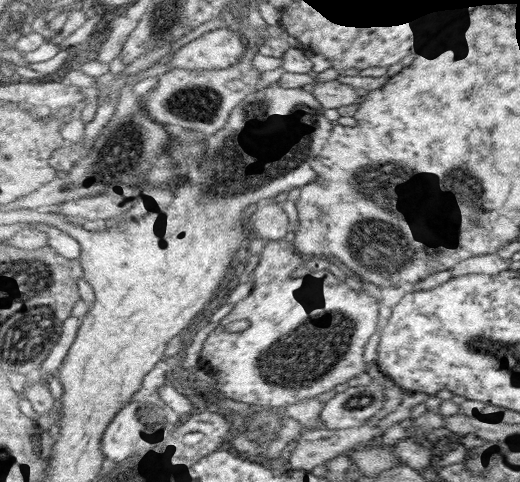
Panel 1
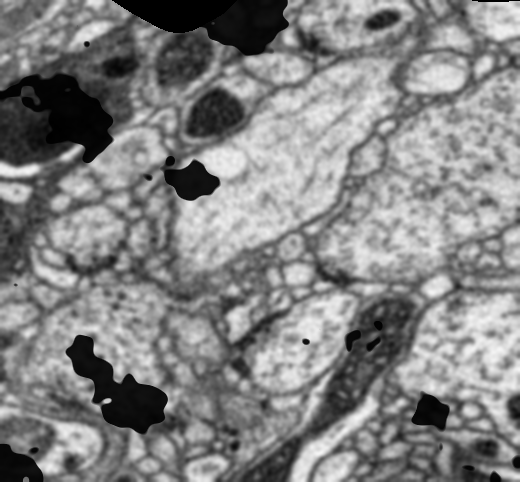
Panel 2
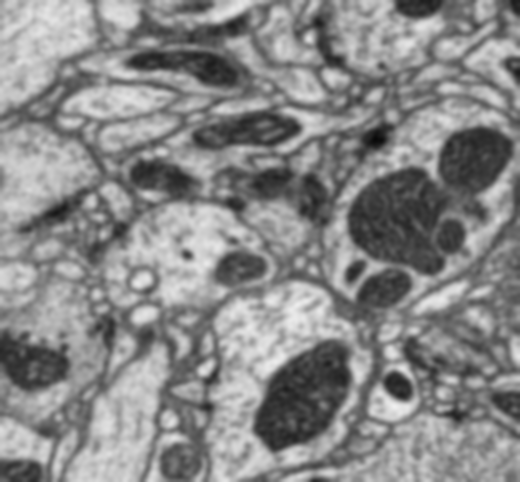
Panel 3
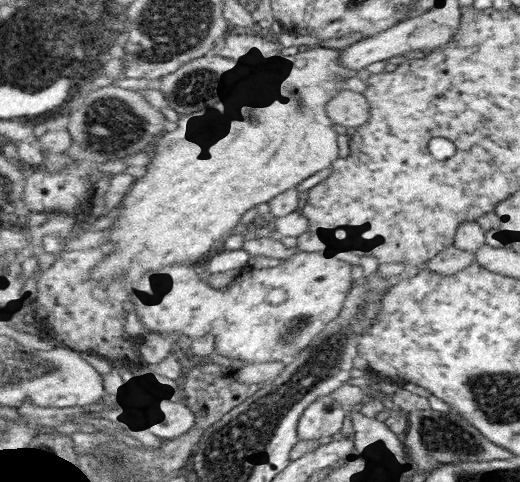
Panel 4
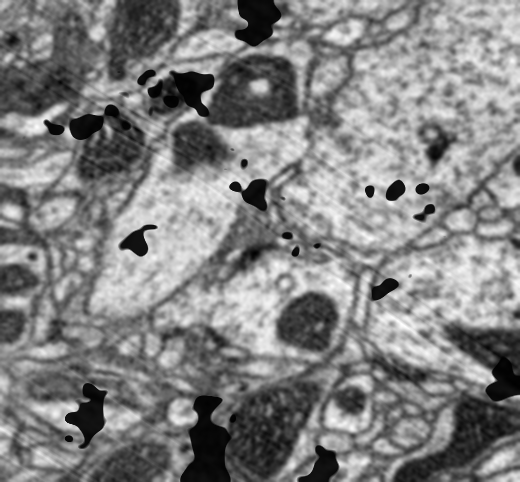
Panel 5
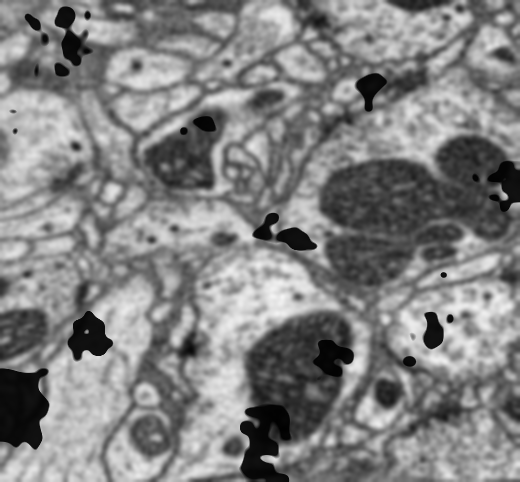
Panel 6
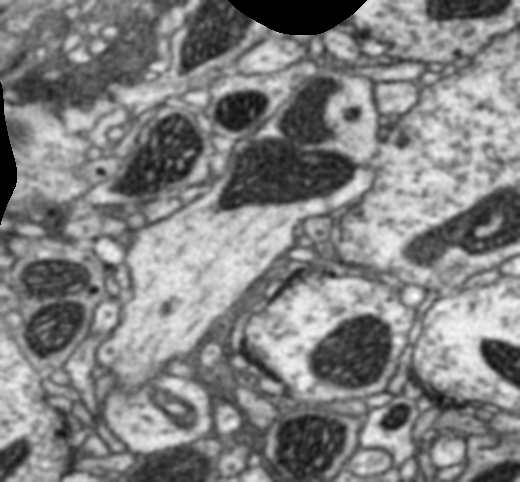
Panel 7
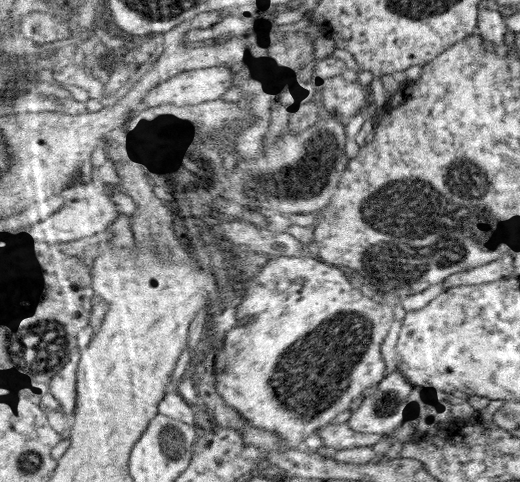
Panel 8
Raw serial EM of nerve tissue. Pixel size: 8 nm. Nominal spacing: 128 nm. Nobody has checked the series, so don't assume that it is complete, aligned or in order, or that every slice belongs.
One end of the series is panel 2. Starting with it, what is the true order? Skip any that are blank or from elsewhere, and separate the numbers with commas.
2, 4, 5, 7, 1, 8, 6, 3

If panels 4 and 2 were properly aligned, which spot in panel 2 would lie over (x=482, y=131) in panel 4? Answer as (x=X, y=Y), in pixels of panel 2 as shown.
(x=486, y=173)

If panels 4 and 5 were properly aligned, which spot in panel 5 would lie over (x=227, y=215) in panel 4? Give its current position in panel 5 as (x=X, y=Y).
(x=224, y=210)

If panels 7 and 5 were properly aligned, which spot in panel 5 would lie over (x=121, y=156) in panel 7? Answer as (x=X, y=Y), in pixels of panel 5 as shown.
(x=63, y=154)

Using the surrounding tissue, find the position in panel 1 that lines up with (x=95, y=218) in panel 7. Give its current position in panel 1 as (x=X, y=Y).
(x=51, y=217)

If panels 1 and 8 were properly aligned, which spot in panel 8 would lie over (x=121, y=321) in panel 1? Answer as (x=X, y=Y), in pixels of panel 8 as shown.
(x=134, y=324)

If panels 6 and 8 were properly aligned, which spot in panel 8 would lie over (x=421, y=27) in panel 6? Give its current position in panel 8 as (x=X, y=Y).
(x=425, y=34)

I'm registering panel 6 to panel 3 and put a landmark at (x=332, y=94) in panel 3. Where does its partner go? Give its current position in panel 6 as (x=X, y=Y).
(x=321, y=68)

